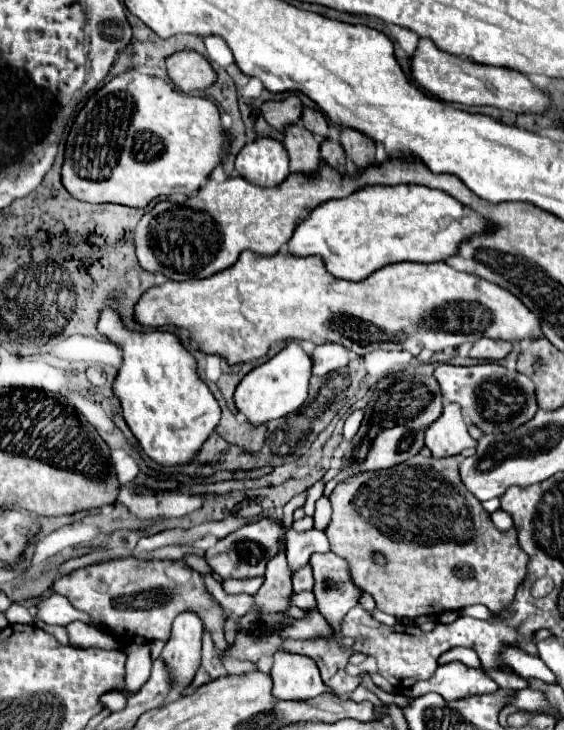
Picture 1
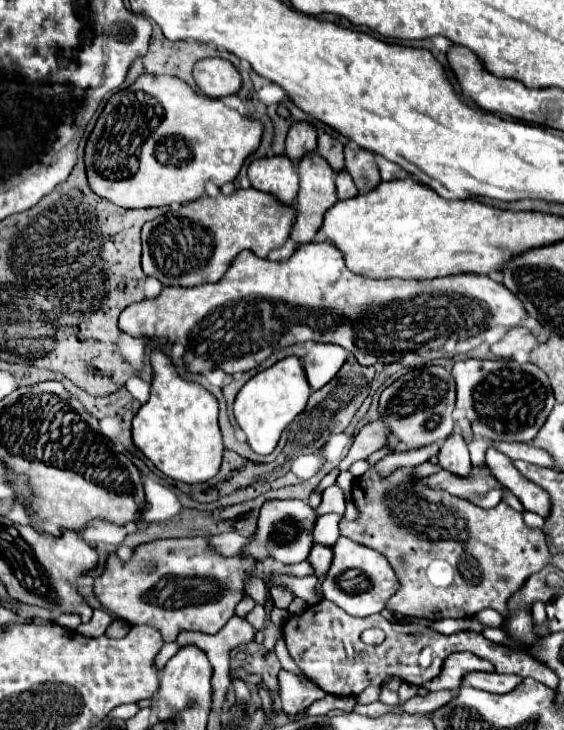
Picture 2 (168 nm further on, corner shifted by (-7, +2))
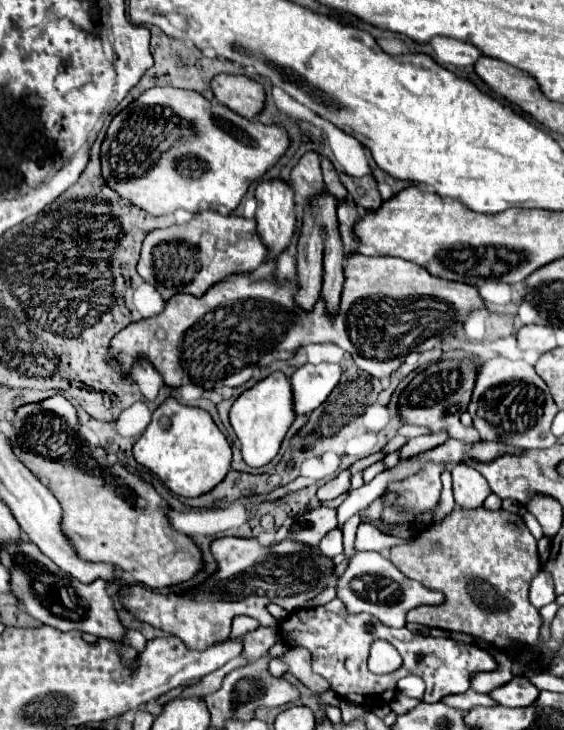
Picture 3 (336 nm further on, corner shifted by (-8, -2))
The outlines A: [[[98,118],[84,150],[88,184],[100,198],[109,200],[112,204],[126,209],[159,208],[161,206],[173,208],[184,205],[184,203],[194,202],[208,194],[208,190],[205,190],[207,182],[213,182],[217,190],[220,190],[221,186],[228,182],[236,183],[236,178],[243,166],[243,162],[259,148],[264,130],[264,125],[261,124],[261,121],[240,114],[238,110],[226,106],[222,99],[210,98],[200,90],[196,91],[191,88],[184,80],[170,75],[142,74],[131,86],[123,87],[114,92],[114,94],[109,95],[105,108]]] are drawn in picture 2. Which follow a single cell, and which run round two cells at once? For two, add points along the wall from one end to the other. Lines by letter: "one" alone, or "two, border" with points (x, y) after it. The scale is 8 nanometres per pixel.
A: one

